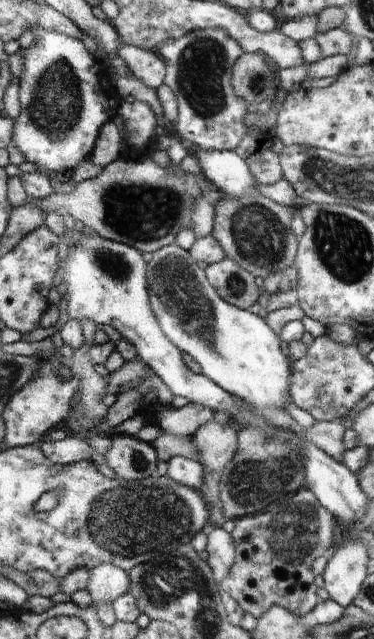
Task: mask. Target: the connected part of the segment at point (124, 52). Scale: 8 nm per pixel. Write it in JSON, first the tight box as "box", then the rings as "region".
{"box":[116,41,167,90],"region":[[[122,41],[116,54],[124,60],[131,74],[136,76],[142,85],[157,90],[164,84],[167,69],[159,54],[126,45]]]}

